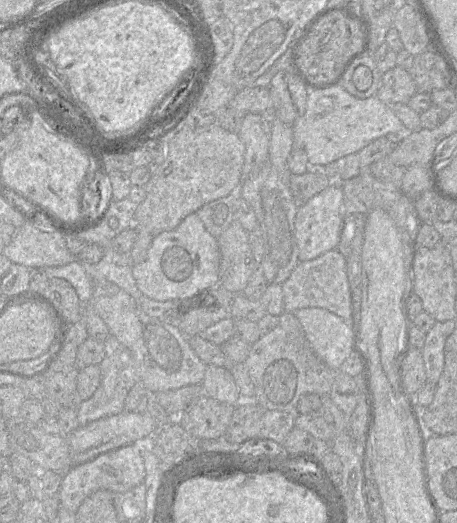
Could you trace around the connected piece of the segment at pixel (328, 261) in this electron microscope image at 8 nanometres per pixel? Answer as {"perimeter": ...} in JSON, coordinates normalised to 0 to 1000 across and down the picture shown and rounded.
{"perimeter":[[[729,476],[674,499],[654,499],[630,533],[617,541],[621,593],[643,597],[659,589],[709,589],[764,618],[766,545],[753,489]]]}

